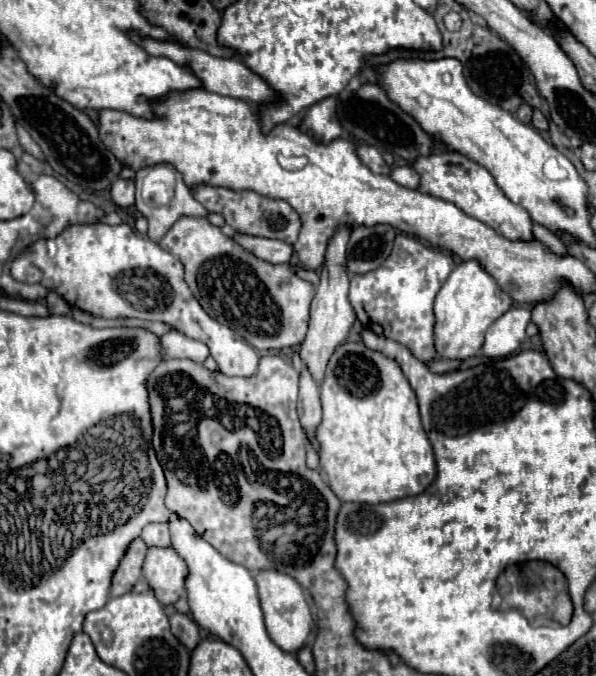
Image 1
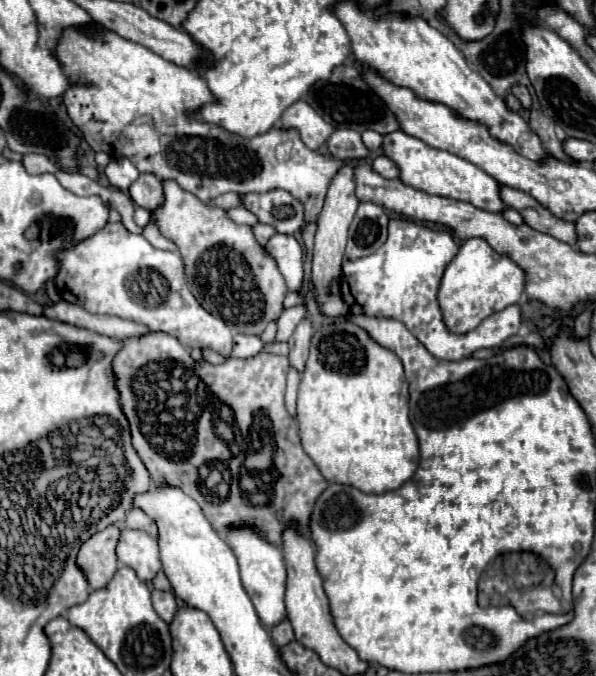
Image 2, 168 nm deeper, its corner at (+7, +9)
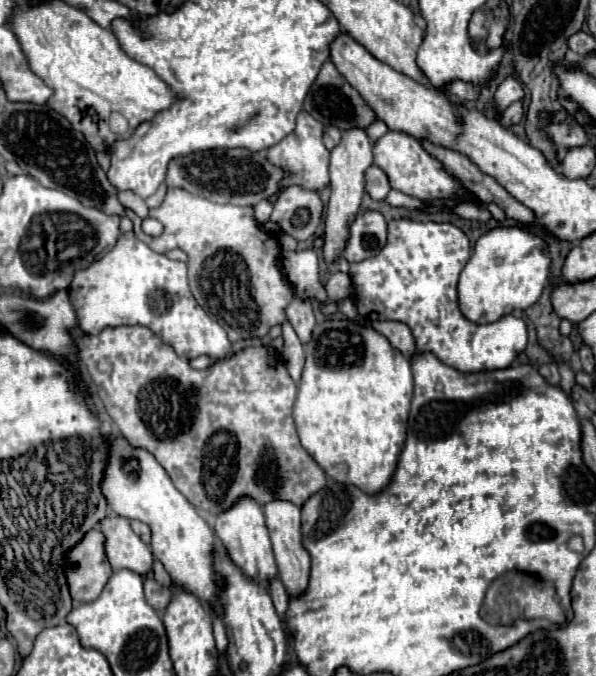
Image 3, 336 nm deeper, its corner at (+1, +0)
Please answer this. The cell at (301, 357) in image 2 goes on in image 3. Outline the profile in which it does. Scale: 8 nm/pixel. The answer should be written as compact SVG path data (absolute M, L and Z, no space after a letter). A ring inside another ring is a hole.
M294 298L288 308L286 308L286 318L290 320L290 324L294 326L298 338L302 344L308 344L312 338L312 330L316 326L314 320L314 312L312 312L312 304L308 300L300 300Z

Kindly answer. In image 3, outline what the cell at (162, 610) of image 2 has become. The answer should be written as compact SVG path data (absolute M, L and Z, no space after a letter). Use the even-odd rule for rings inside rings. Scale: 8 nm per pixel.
M144 578L144 594L148 604L158 612L164 612L172 600L172 590L156 584L154 578Z

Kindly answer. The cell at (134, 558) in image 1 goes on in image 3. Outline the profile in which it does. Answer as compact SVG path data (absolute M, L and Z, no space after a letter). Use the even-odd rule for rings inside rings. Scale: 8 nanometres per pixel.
M100 528L88 532L84 540L66 556L66 578L74 602L92 602L100 596L112 576L106 556L106 536Z

